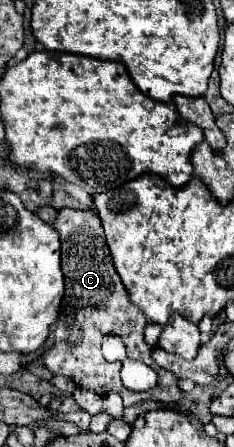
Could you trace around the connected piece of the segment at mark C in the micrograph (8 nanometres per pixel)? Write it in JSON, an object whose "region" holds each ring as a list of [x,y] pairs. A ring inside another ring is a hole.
{"region":[[[62,208],[58,210],[58,218],[54,220],[54,228],[58,230],[60,242],[62,242],[62,272],[66,278],[66,292],[64,292],[62,310],[54,330],[54,336],[56,336],[54,346],[42,356],[46,368],[54,374],[62,374],[70,378],[78,388],[92,390],[100,396],[108,392],[118,392],[124,400],[124,406],[132,406],[142,400],[156,400],[164,404],[178,402],[182,398],[182,392],[176,384],[178,378],[170,374],[168,370],[160,368],[150,358],[152,346],[144,342],[144,326],[146,326],[144,314],[130,302],[128,292],[118,272],[114,270],[100,216],[92,210],[82,212],[74,208]],[[110,332],[124,340],[128,358],[142,360],[144,364],[154,368],[154,372],[158,374],[156,388],[148,392],[132,392],[122,384],[120,380],[122,364],[120,362],[110,364],[102,358],[100,342]]]}

